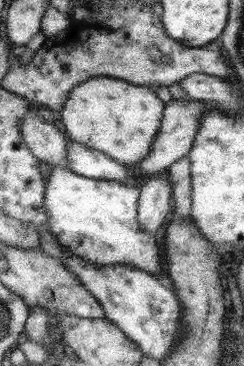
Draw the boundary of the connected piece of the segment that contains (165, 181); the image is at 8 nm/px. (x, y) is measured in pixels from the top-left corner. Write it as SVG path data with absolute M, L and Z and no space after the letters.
M169 171L148 178L142 187L140 224L145 231L155 235L166 223L168 215L174 213L174 182Z

